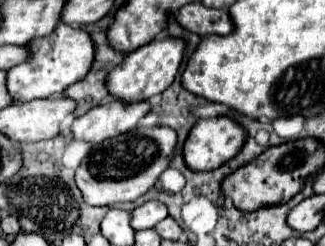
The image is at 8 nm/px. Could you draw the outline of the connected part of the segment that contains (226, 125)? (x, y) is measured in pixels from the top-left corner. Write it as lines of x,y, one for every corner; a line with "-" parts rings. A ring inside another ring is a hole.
200,119
184,143
184,163
190,171
212,171
230,161
244,141
246,133
234,119

